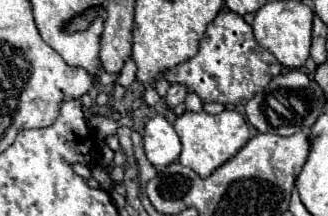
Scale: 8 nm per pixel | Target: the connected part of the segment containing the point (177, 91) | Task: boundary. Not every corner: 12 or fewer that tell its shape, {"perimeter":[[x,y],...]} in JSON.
{"perimeter":[[171,85],[165,103],[175,109],[187,95],[183,85]]}

